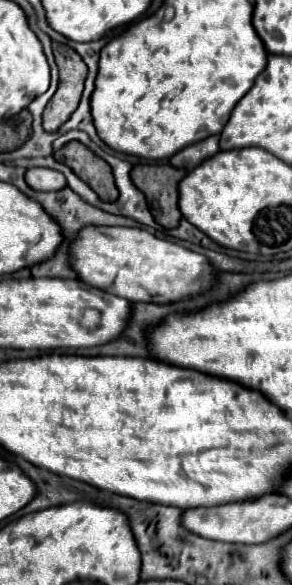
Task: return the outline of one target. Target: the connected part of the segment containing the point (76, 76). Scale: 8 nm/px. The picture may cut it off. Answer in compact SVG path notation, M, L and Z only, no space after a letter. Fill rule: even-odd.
M53 43L53 55L59 67L59 89L43 113L43 127L47 131L57 131L77 109L87 77L87 65L71 47Z

